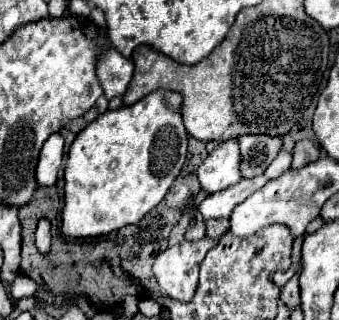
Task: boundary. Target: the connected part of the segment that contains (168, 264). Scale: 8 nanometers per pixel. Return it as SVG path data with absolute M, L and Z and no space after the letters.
M202 238L198 242L186 242L178 246L168 246L154 262L154 276L162 288L162 292L178 302L188 302L198 284L198 266L206 252L218 244L216 238Z

